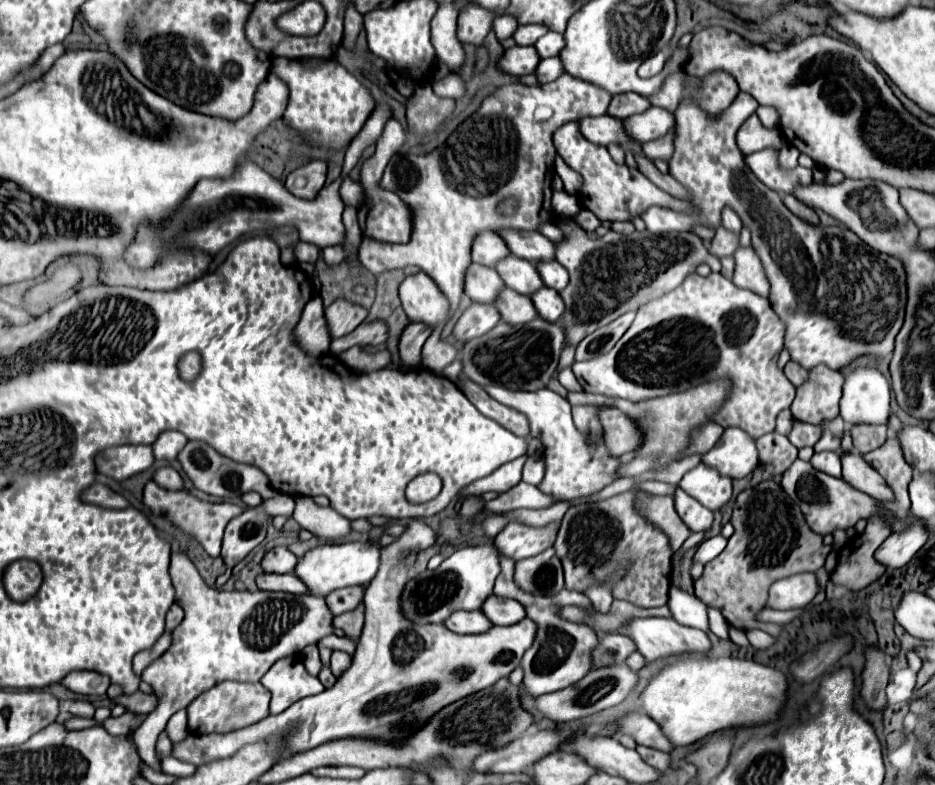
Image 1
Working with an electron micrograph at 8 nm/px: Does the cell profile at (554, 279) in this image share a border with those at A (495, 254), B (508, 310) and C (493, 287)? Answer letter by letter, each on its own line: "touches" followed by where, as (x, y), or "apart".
A: apart
B: apart
C: apart

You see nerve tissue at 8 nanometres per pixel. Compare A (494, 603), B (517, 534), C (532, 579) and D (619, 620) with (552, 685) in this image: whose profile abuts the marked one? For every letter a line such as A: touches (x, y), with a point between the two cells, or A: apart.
A: touches (513, 599)
B: touches (508, 557)
C: touches (529, 591)
D: touches (591, 626)

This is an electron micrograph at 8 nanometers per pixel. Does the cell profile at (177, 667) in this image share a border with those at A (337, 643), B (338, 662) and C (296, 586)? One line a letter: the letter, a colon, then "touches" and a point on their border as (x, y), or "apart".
A: touches (324, 637)
B: apart
C: touches (283, 591)

